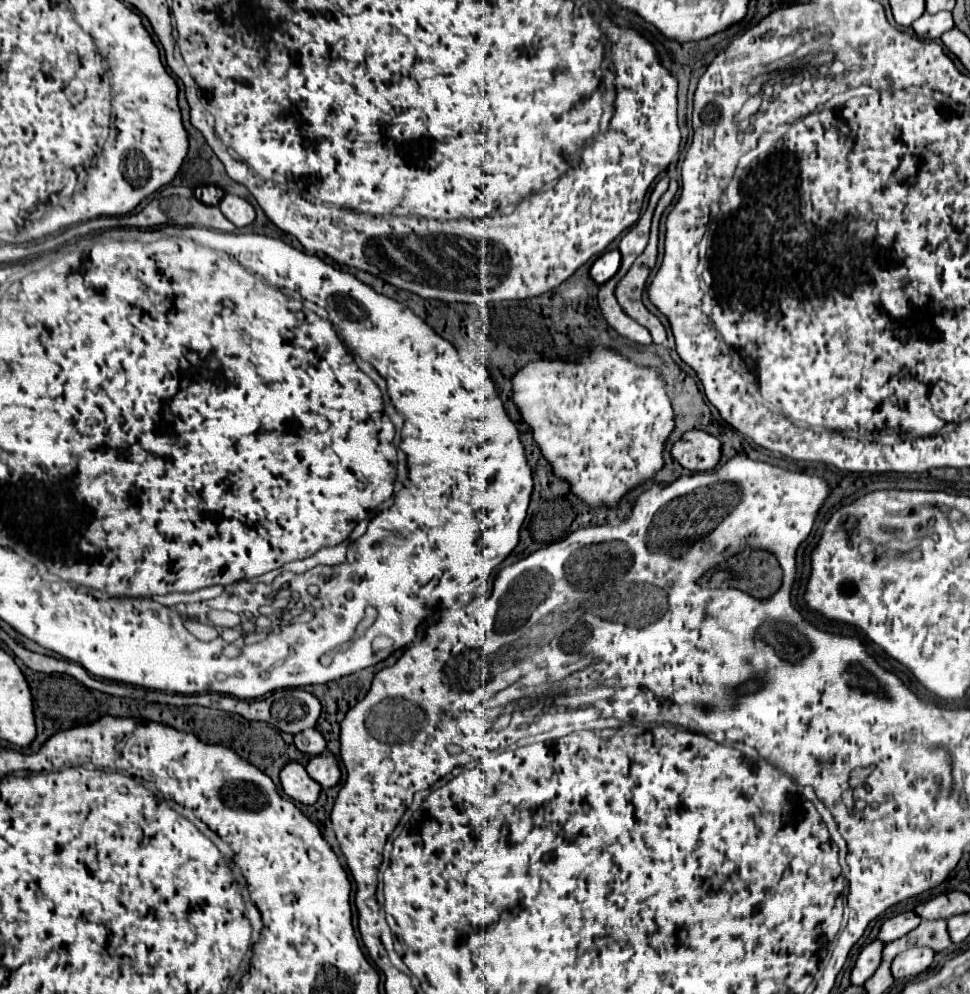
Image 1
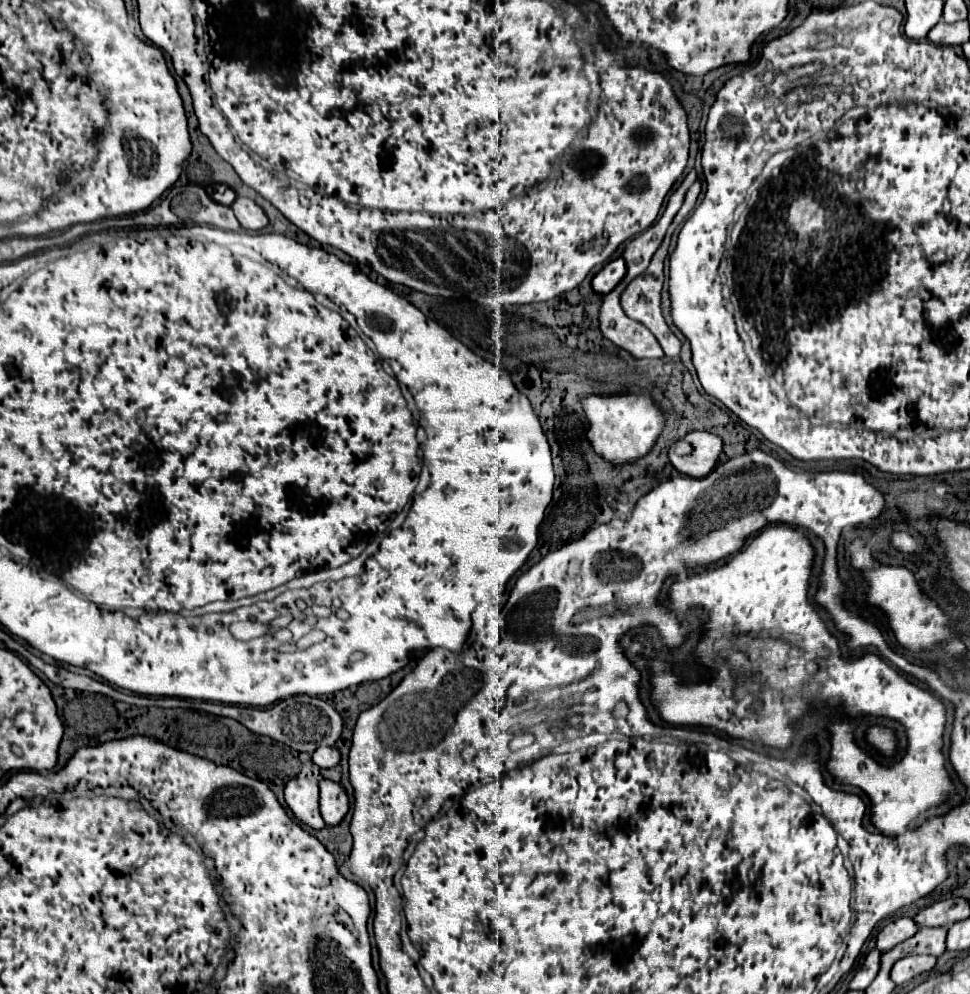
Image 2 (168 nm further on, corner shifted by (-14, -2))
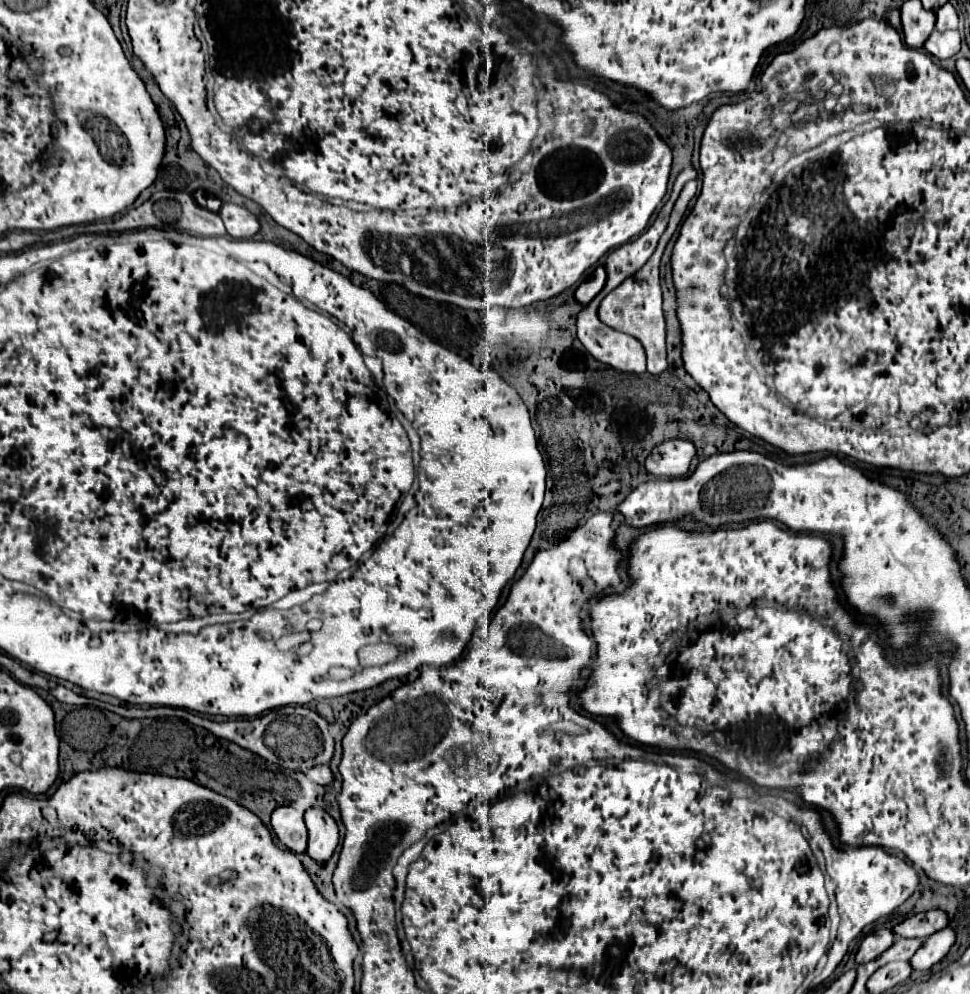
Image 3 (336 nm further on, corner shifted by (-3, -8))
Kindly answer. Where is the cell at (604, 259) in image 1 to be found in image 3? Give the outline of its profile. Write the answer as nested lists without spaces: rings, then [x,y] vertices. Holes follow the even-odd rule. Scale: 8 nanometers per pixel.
[[[597,267],[595,273],[593,273],[593,277],[587,279],[587,281],[583,281],[583,283],[577,287],[577,291],[575,291],[575,299],[577,299],[581,305],[587,305],[587,303],[589,303],[589,301],[603,289],[605,279],[607,279],[605,269],[603,269],[603,267]]]

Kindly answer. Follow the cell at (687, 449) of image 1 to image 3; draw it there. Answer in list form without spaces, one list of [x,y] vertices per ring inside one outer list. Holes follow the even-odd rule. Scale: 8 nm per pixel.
[[[671,439],[657,445],[647,457],[645,467],[655,477],[685,477],[695,457],[695,445],[687,439]]]

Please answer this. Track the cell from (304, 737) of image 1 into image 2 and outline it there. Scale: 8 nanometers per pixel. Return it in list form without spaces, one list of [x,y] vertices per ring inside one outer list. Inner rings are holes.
[[[318,747],[312,753],[312,761],[322,769],[332,769],[340,763],[340,753],[336,747]]]

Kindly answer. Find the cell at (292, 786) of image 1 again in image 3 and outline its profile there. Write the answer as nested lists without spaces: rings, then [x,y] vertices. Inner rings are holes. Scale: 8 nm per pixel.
[[[279,805],[271,815],[271,829],[275,837],[293,853],[303,853],[307,849],[307,829],[303,813],[293,805]]]

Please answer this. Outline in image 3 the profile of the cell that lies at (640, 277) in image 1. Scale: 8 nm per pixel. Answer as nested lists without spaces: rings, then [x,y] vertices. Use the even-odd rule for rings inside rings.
[[[689,181],[677,203],[675,203],[675,209],[671,213],[671,221],[663,233],[663,237],[659,239],[659,245],[655,249],[655,253],[651,255],[651,259],[643,265],[643,269],[639,269],[635,275],[627,277],[617,289],[613,289],[599,305],[599,319],[617,329],[617,331],[623,331],[623,333],[629,333],[633,335],[635,339],[641,341],[641,345],[645,347],[645,353],[647,353],[647,371],[649,373],[661,373],[667,369],[667,355],[665,355],[665,319],[663,319],[663,311],[661,311],[661,287],[659,287],[659,261],[661,261],[661,255],[665,251],[665,245],[669,243],[669,239],[673,237],[673,233],[677,231],[677,225],[681,223],[685,211],[687,211],[687,205],[689,201],[695,197],[697,193],[697,181]]]

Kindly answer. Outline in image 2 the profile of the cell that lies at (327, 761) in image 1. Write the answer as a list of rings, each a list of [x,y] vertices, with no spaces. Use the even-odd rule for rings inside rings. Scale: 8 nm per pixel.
[[[326,779],[320,783],[320,813],[326,825],[340,825],[348,813],[348,797],[342,785]]]

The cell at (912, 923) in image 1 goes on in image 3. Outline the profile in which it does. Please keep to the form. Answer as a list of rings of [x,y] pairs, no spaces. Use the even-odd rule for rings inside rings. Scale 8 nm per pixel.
[[[877,929],[871,935],[867,935],[857,951],[857,963],[869,963],[875,957],[879,957],[885,949],[889,949],[895,941],[895,933],[891,929]]]

